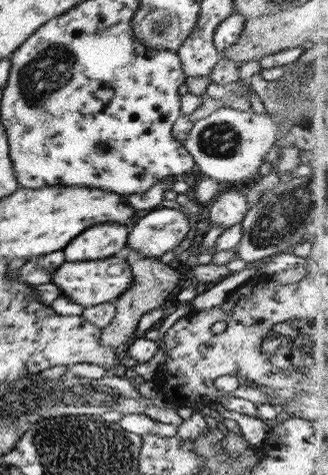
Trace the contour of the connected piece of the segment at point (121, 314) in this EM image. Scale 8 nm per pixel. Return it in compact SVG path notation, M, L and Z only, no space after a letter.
M129 248L124 260L127 261L133 282L131 282L131 285L127 285L119 298L115 299L115 316L107 327L100 330L101 335L99 335L98 340L101 348L105 348L106 351L111 353L117 348L128 346L131 340L136 337L136 327L143 314L160 308L167 295L177 284L177 277L179 276L173 268L161 263L157 257L151 258L140 255L139 252L131 248Z

